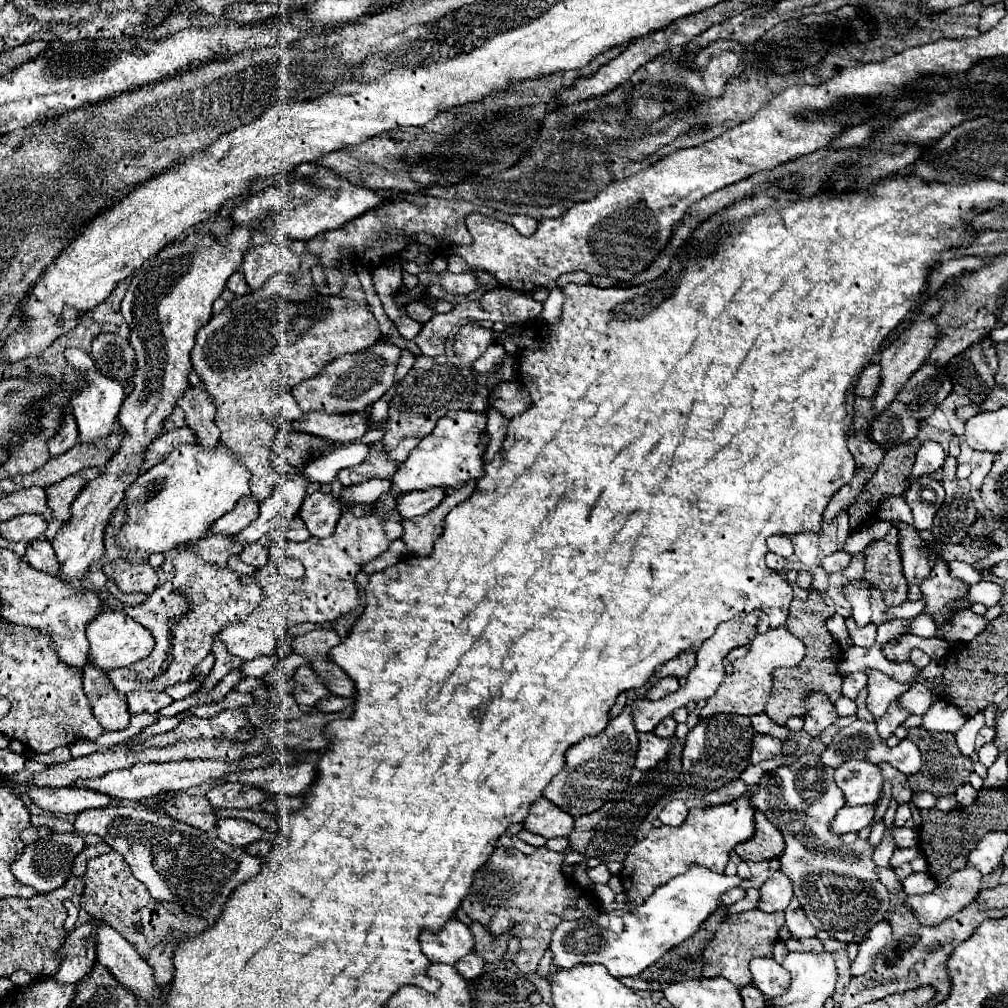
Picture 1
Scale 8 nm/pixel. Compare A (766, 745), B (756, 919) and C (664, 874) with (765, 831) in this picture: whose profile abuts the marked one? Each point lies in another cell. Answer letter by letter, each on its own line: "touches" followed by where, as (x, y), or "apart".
A: apart
B: apart
C: touches (751, 835)

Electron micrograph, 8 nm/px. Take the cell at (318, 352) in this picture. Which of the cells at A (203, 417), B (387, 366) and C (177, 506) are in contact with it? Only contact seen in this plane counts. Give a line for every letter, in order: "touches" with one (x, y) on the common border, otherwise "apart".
A: touches (216, 412)
B: touches (323, 369)
C: touches (243, 463)

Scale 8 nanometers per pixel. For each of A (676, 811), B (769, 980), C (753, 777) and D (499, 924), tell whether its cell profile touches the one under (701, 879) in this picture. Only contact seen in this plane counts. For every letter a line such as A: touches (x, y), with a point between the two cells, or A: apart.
A: apart
B: apart
C: apart
D: touches (570, 920)

